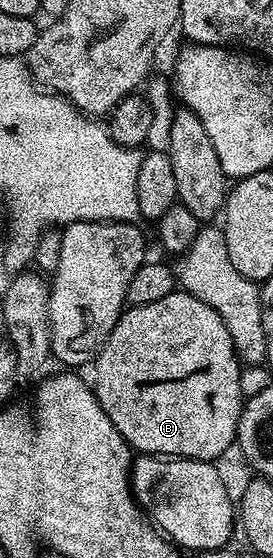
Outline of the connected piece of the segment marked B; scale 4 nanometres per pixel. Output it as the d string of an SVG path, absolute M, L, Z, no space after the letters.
M175 291L155 303L126 308L122 312L121 318L115 323L111 335L105 341L105 346L97 354L95 358L96 365L97 385L95 381L95 392L97 401L101 405L101 410L111 419L111 423L115 423L119 435L123 435L123 439L128 443L130 450L141 455L160 455L170 459L216 462L217 457L223 456L229 448L231 450L234 448L237 440L237 424L241 418L243 404L243 396L241 397L241 372L243 372L243 366L237 360L237 353L233 349L233 340L223 323L223 319L215 310L207 307L207 303L195 299L187 292Z

